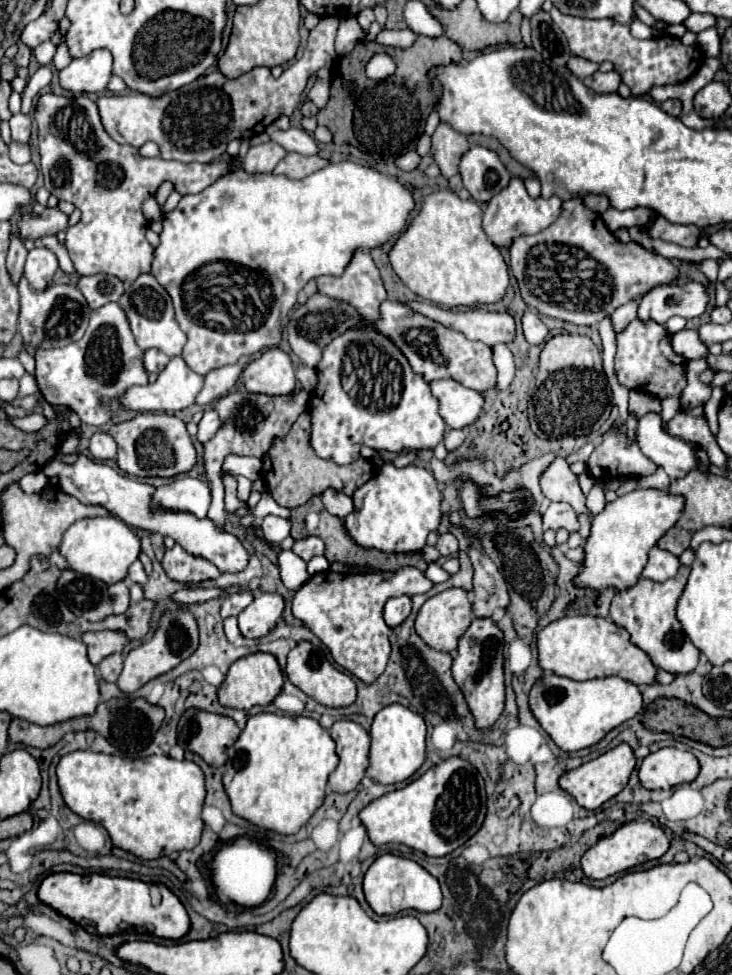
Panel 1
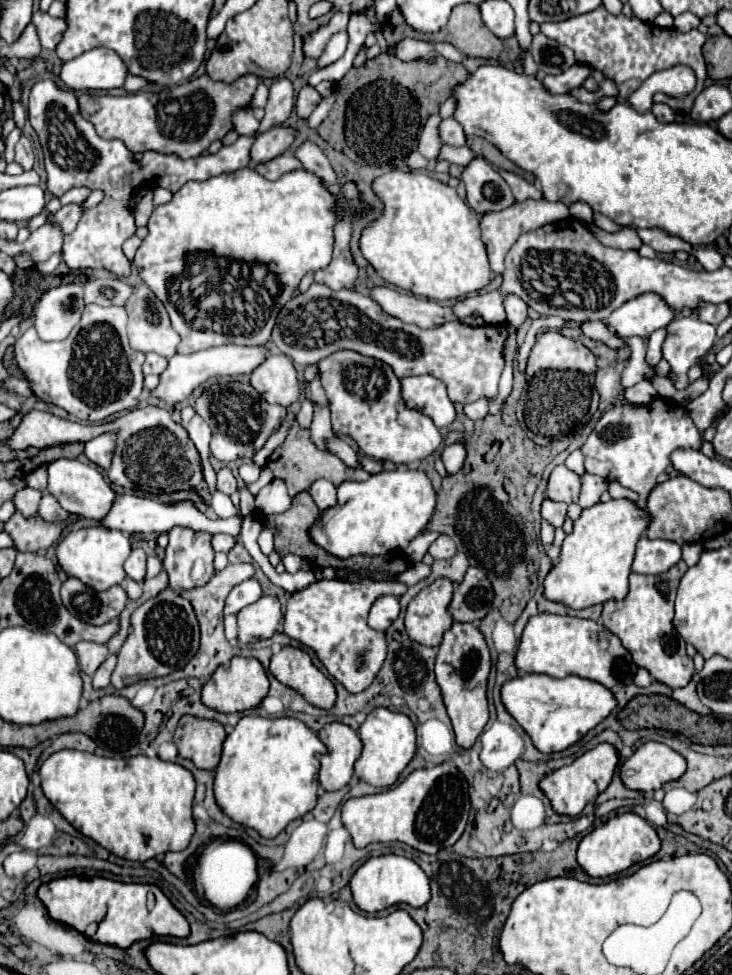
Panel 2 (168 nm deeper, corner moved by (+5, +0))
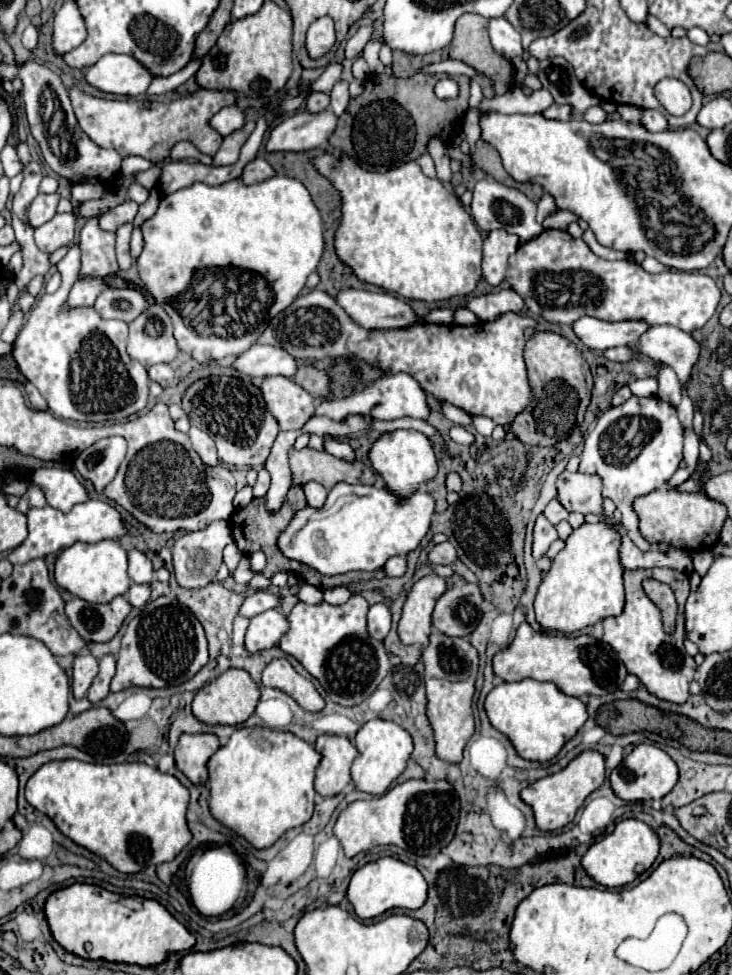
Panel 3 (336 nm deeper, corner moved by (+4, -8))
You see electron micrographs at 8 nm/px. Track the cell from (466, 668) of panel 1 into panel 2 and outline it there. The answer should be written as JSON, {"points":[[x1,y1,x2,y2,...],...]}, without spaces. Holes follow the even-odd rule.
{"points":[[454,622,452,628,444,634,440,652,436,656,436,680,442,688,442,698,444,698,448,716,454,726,456,742,462,748,470,748,476,742,476,738,482,734,482,730,490,718,488,698,486,698,490,666,492,666,490,648,488,648,480,628,472,622,468,622,468,624]]}

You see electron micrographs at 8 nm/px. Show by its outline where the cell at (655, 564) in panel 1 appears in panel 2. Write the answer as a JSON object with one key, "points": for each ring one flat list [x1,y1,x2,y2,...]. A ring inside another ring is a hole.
{"points":[[640,538,636,546,636,558,632,572,636,574,662,574,670,570,680,560,680,546,668,540,650,540]]}

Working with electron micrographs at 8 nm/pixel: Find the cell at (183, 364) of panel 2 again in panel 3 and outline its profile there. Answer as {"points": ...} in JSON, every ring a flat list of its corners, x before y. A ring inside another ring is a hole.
{"points":[[253,344,247,352,243,352,233,366,247,376,287,376,291,378,297,372,299,360,291,354,283,352,283,348]]}

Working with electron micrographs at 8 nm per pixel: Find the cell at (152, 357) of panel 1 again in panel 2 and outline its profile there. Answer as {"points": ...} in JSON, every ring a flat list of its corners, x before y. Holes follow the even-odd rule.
{"points":[[154,352,146,354,146,362,144,362,144,374,162,374,166,368,166,358,158,356]]}

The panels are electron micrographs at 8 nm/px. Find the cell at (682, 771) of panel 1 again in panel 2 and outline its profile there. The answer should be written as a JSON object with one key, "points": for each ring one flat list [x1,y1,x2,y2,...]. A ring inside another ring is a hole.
{"points":[[662,742,642,744,622,766,622,782,630,790,654,792,686,772,686,758]]}

